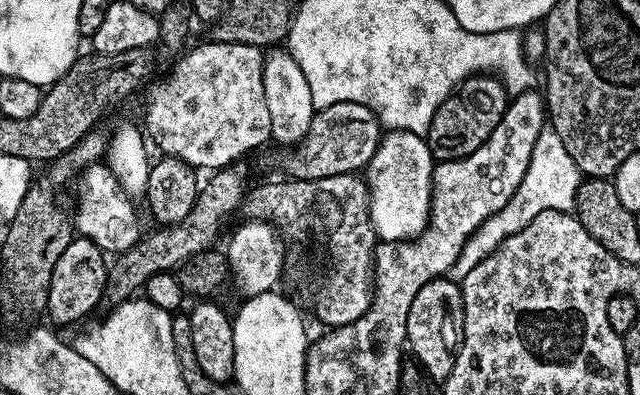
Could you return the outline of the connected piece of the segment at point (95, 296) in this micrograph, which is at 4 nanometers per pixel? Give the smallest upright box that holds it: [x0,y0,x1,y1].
[44,236,107,327]

